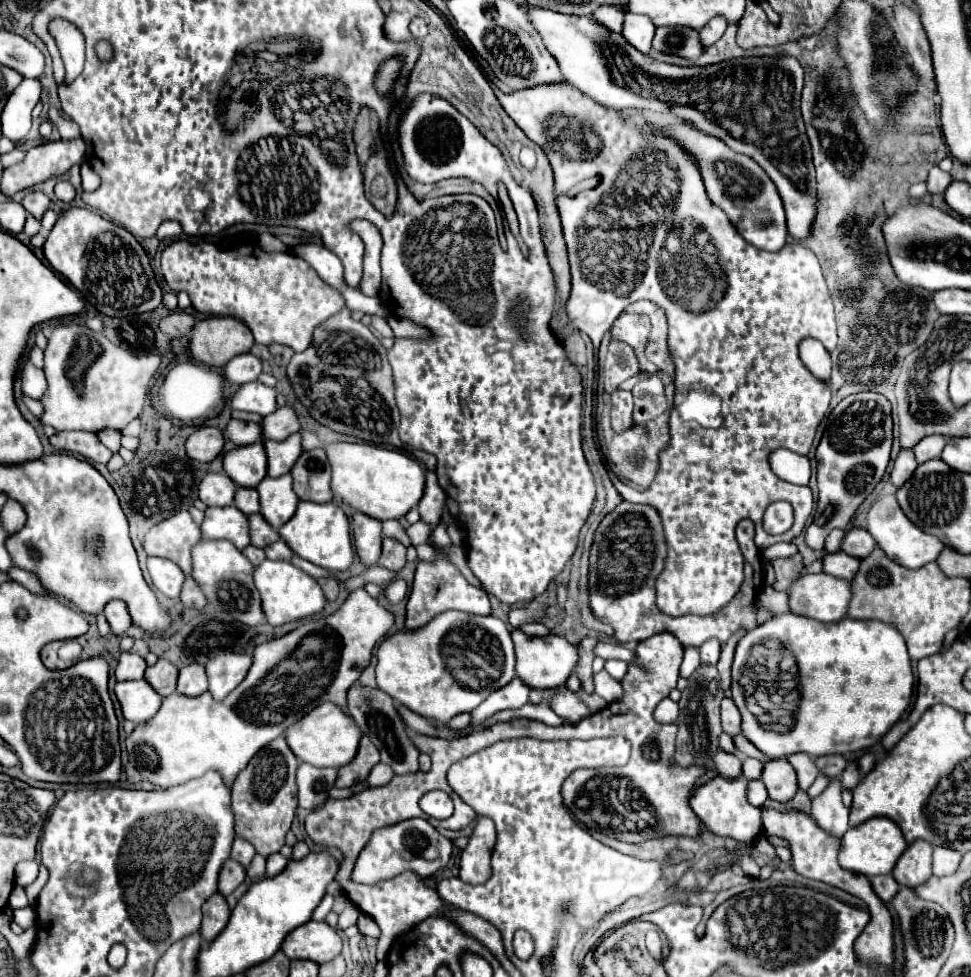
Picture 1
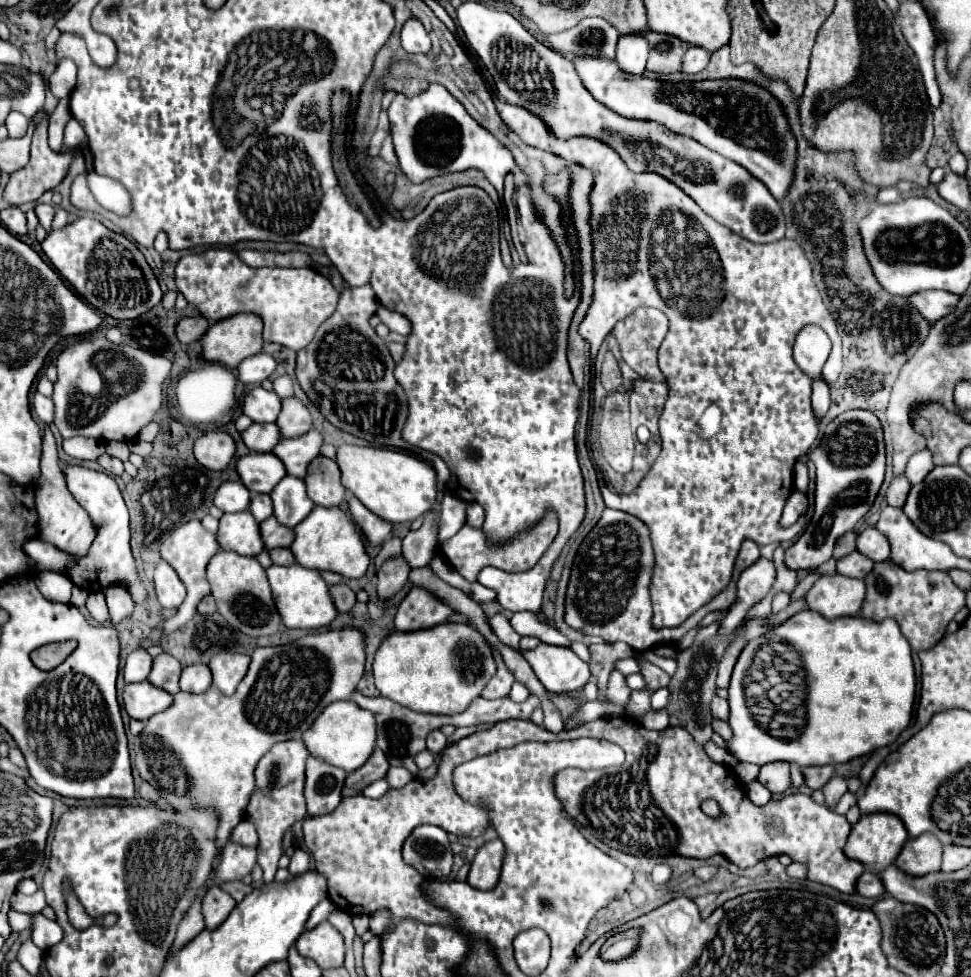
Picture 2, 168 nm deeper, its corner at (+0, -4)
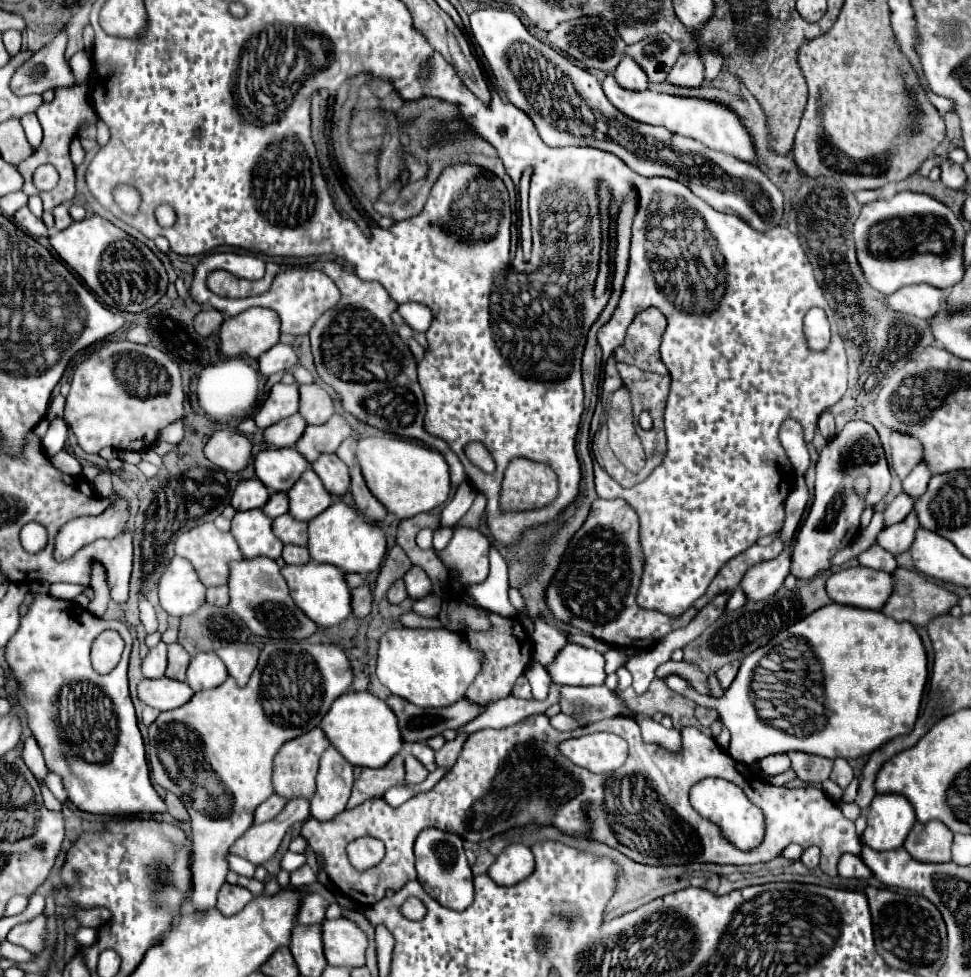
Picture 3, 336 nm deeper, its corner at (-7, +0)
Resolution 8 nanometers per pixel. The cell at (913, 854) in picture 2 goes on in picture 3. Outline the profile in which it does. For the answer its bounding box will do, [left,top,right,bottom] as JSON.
[904,821,952,863]

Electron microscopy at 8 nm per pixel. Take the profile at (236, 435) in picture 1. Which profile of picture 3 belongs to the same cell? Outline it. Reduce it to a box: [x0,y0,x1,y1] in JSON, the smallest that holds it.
[264,413,306,447]

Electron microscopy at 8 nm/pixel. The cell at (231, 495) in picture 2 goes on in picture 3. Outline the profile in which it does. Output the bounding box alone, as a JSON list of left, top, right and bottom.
[232,479,270,511]

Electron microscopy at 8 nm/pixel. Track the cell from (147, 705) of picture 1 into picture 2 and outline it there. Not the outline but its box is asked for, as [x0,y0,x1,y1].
[123,681,173,721]

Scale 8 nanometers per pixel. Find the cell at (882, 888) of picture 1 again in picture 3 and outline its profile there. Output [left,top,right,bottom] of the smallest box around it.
[838,853,872,879]

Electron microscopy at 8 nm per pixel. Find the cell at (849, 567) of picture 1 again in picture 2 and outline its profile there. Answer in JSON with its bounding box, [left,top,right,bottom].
[837,551,873,579]

